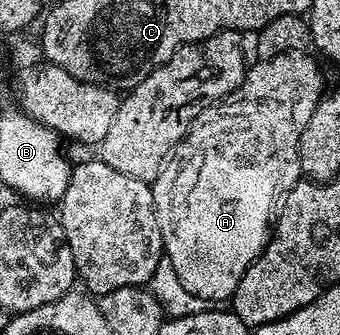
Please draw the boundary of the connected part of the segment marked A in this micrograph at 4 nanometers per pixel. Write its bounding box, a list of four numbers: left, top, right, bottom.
[151,53,323,301]

